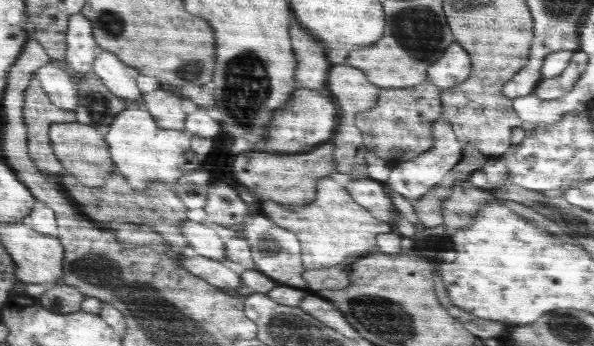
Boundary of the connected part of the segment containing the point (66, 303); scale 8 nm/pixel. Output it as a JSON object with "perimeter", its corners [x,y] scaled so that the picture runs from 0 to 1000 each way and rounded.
{"perimeter":[[[104,818],[86,824],[64,864],[69,884],[88,908],[121,905],[136,893],[140,847],[125,827]]]}

